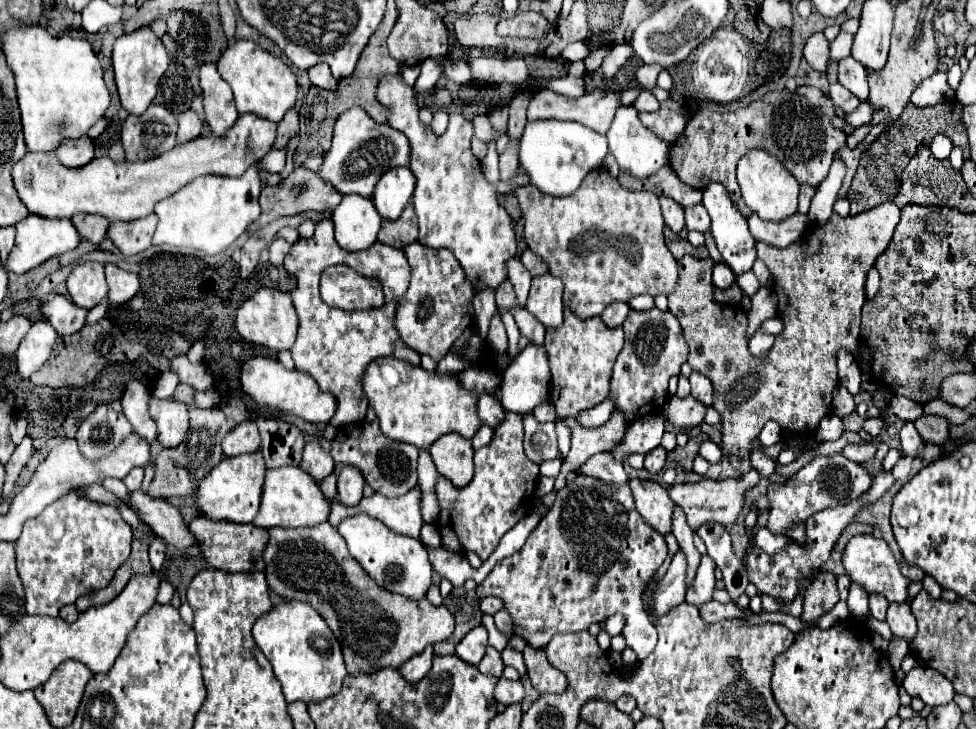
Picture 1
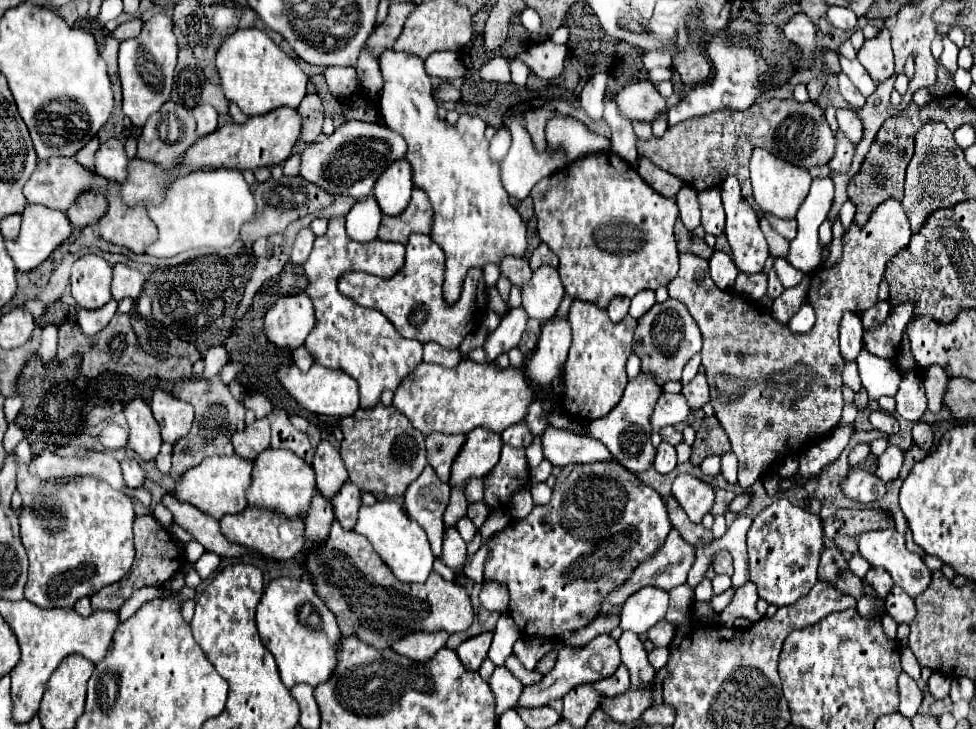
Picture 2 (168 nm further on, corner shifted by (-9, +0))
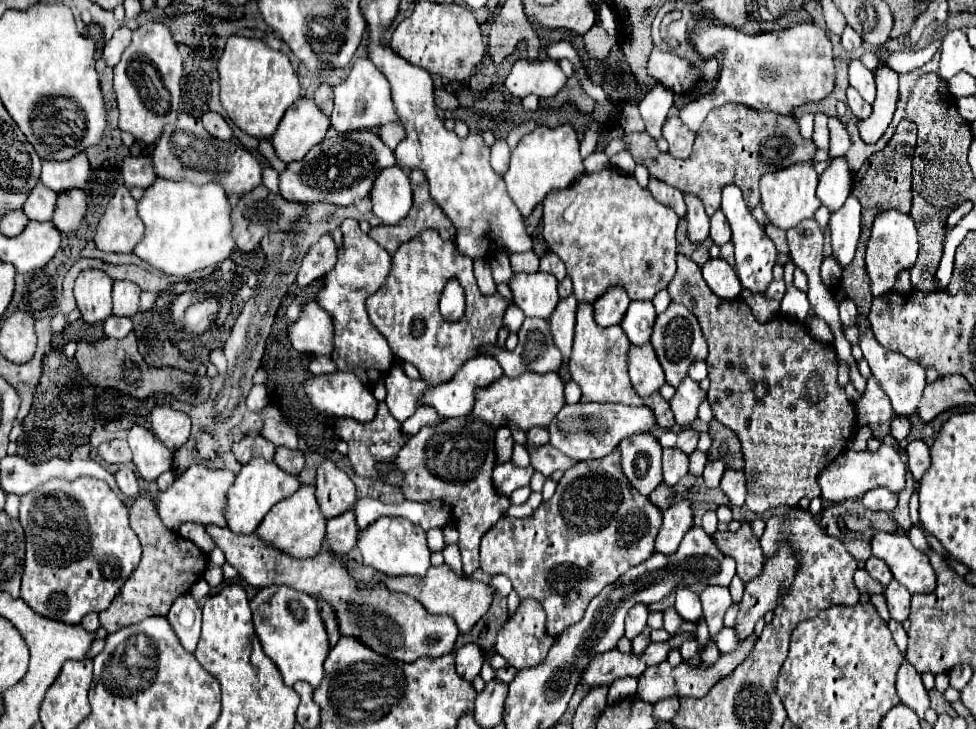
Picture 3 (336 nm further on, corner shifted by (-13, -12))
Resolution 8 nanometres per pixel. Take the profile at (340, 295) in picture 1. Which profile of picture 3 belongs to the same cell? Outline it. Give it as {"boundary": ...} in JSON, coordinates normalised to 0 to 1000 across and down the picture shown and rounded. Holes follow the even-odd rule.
{"boundary":[[[443,316],[412,335],[402,359],[402,376],[395,390],[375,412],[377,433],[395,458],[408,491],[424,499],[432,519],[445,527],[457,524],[471,508],[471,499],[490,486],[492,475],[508,469],[520,414],[512,403],[496,406],[488,392],[484,354],[471,351],[463,329],[453,329]],[[461,379],[469,379],[477,401],[477,431],[465,444],[457,444],[449,428],[449,412]]]}

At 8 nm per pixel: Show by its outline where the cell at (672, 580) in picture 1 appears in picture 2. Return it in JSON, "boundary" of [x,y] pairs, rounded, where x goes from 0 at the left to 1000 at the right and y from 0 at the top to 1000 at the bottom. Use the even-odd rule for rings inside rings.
{"boundary":[[[658,807],[639,826],[635,842],[635,861],[648,864],[652,870],[664,867],[674,850],[680,848],[682,837],[684,837],[684,812],[676,807]]]}

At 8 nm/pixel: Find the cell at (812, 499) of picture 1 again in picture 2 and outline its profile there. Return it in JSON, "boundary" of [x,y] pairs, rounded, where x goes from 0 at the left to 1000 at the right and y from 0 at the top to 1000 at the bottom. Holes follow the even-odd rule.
{"boundary":[[[873,645],[867,653],[863,672],[873,686],[879,686],[883,691],[891,691],[891,689],[902,686],[908,678],[908,664],[902,656],[898,656],[898,650],[893,650],[893,647]]]}

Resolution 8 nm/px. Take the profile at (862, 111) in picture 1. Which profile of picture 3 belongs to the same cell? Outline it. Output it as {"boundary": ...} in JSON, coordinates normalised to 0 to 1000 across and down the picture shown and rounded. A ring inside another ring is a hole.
{"boundary":[[[850,162],[848,176],[850,176],[850,214],[852,217],[865,214],[873,200],[873,192],[871,192],[867,173],[859,162]]]}

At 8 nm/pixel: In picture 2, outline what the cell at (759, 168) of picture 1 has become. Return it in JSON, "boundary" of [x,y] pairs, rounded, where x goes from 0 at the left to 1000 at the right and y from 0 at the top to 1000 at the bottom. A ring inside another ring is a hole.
{"boundary":[[[775,203],[770,209],[768,241],[770,241],[773,274],[777,277],[777,283],[787,294],[793,294],[795,299],[805,299],[805,302],[811,302],[816,296],[820,280],[824,277],[824,269],[828,269],[828,258],[832,250],[832,241],[826,230],[803,222],[781,203]]]}

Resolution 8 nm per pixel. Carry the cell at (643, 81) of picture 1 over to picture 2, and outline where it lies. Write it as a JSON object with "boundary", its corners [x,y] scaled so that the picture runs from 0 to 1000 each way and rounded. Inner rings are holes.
{"boundary":[[[662,71],[658,77],[660,93],[668,96],[668,93],[686,93],[686,74],[684,71]]]}

